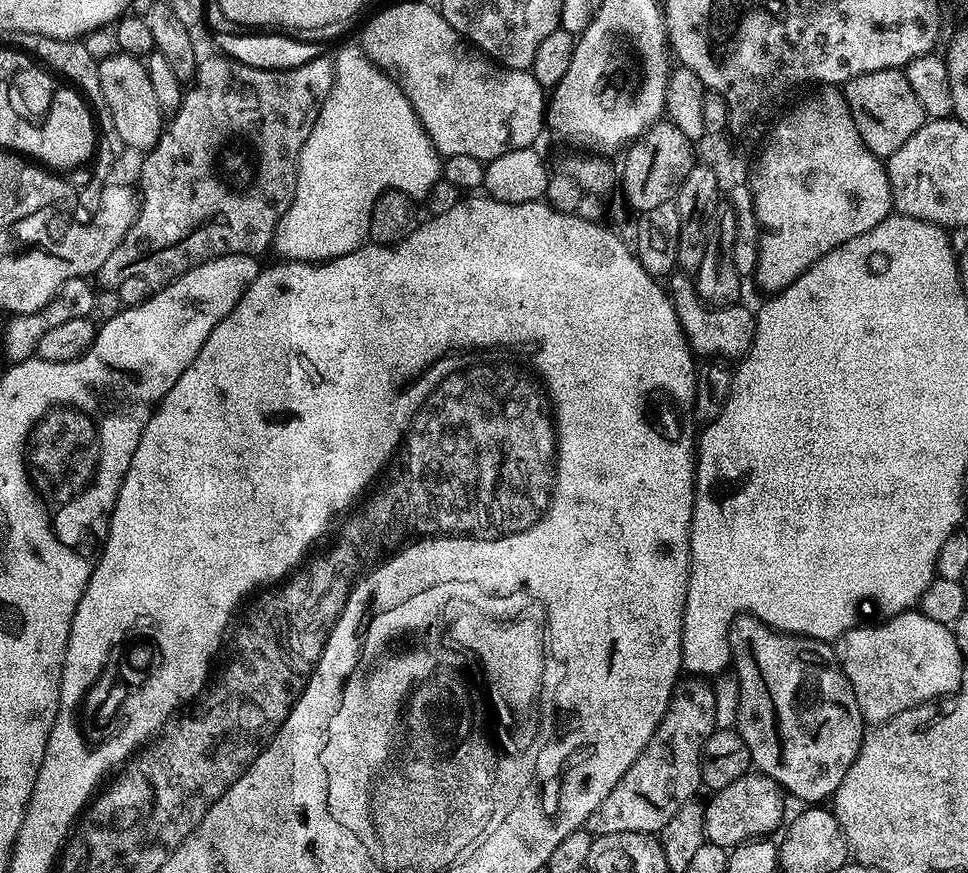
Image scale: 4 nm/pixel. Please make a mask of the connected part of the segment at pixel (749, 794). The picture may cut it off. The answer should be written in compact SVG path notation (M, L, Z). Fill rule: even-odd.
M744 775L734 781L732 785L717 791L711 798L713 798L712 801L704 804L704 839L714 846L722 846L731 850L736 845L753 838L767 837L772 834L768 832L774 831L776 827L779 829L785 823L785 797L769 776Z

